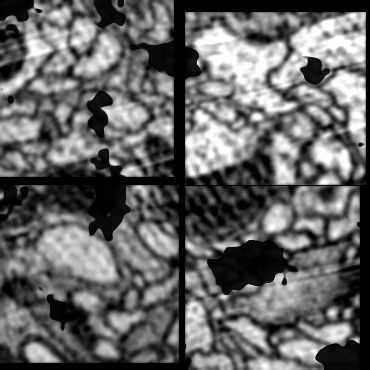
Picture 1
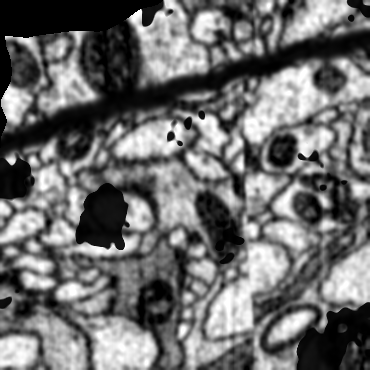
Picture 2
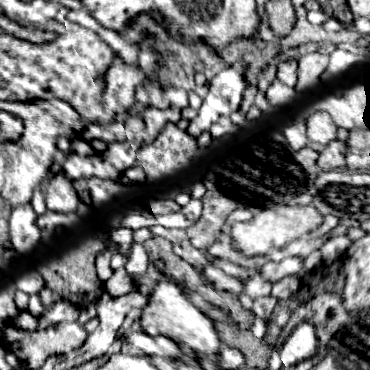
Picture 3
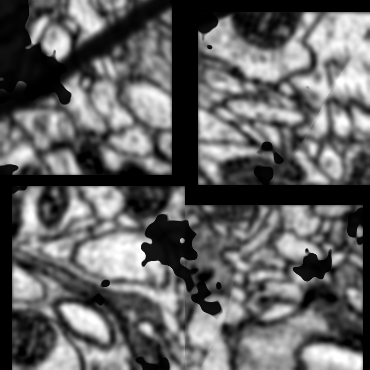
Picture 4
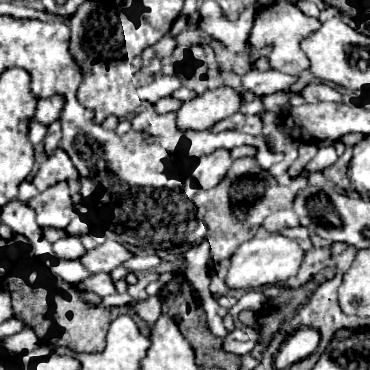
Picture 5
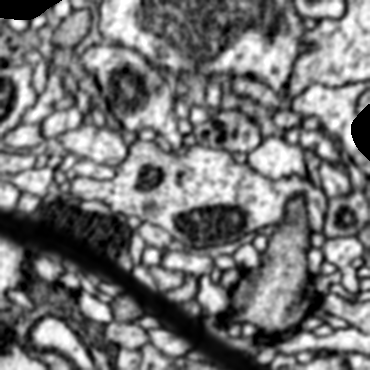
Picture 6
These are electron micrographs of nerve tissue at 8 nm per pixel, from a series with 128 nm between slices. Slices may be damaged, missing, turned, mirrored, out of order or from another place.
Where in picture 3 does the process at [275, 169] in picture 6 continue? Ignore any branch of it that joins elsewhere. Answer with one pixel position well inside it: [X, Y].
[136, 176]

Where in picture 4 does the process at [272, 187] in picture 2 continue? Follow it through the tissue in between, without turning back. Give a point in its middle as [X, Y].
[108, 201]

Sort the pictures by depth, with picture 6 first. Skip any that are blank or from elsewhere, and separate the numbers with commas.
6, 3, 1, 5, 4, 2

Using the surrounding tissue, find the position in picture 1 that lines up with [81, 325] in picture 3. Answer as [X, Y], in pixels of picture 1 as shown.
[273, 340]

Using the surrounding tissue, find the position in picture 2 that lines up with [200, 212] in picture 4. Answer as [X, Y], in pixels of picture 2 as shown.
[167, 231]

